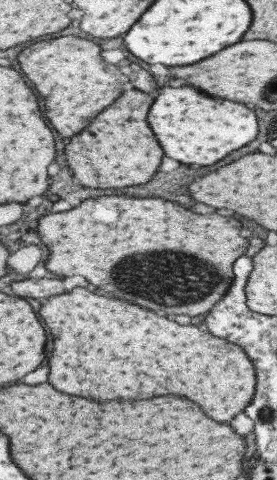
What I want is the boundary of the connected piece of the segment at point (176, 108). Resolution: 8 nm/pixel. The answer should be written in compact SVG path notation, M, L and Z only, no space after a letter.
M162 87L150 105L146 121L166 157L196 165L212 165L220 161L222 157L250 143L258 133L258 125L250 109L234 101L208 97L192 87Z

